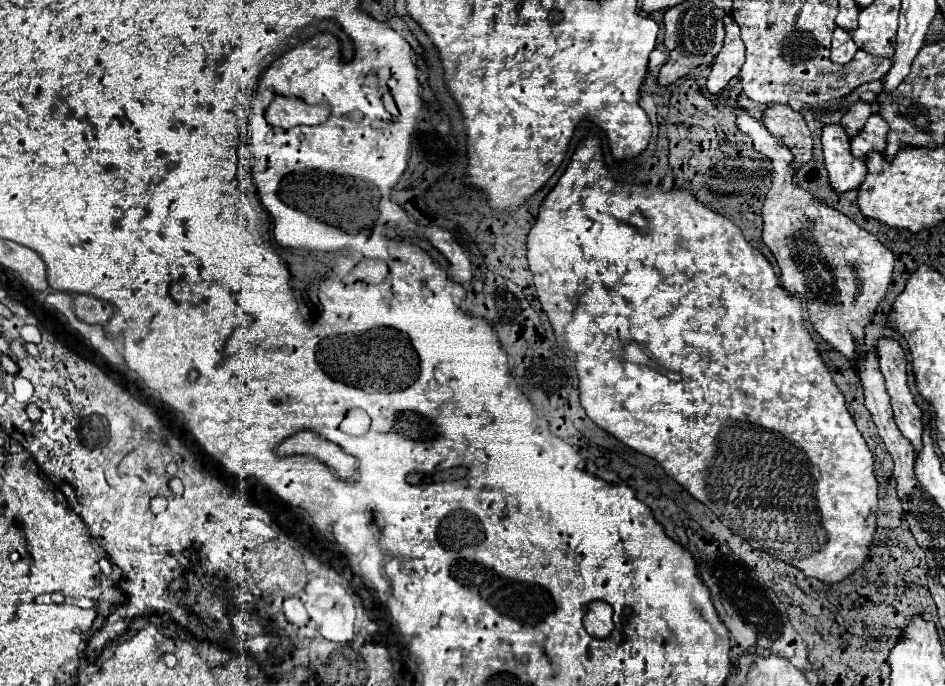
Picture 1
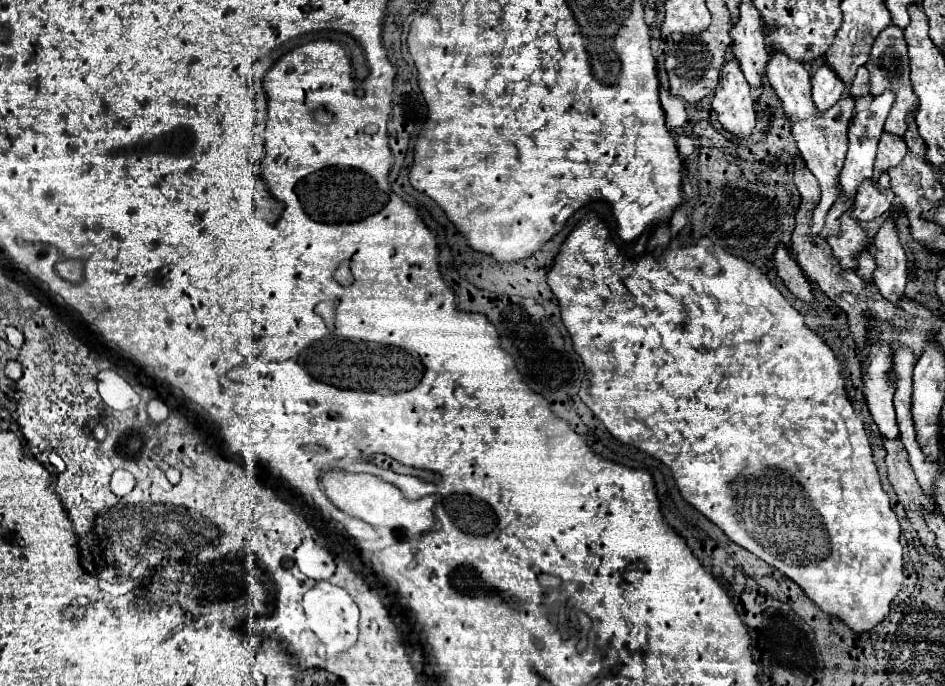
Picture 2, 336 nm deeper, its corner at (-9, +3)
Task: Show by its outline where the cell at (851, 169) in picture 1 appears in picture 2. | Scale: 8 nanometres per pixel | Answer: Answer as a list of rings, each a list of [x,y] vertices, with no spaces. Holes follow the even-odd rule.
[[[887,172],[879,177],[877,186],[880,189],[874,187],[870,179],[860,185],[860,191],[856,195],[856,209],[852,211],[854,219],[872,221],[890,209],[893,193],[890,190],[890,177]]]

